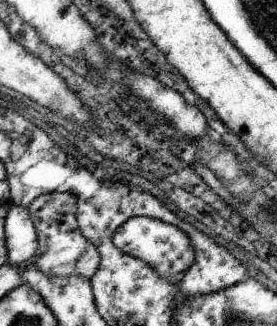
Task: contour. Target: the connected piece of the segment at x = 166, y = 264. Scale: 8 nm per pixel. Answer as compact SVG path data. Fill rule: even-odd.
M136 216L130 219L114 233L113 242L114 247L118 247L120 251L145 261L146 265L153 267L162 279L172 285L181 281L190 265L194 264L194 247L188 235L172 224L150 216Z

